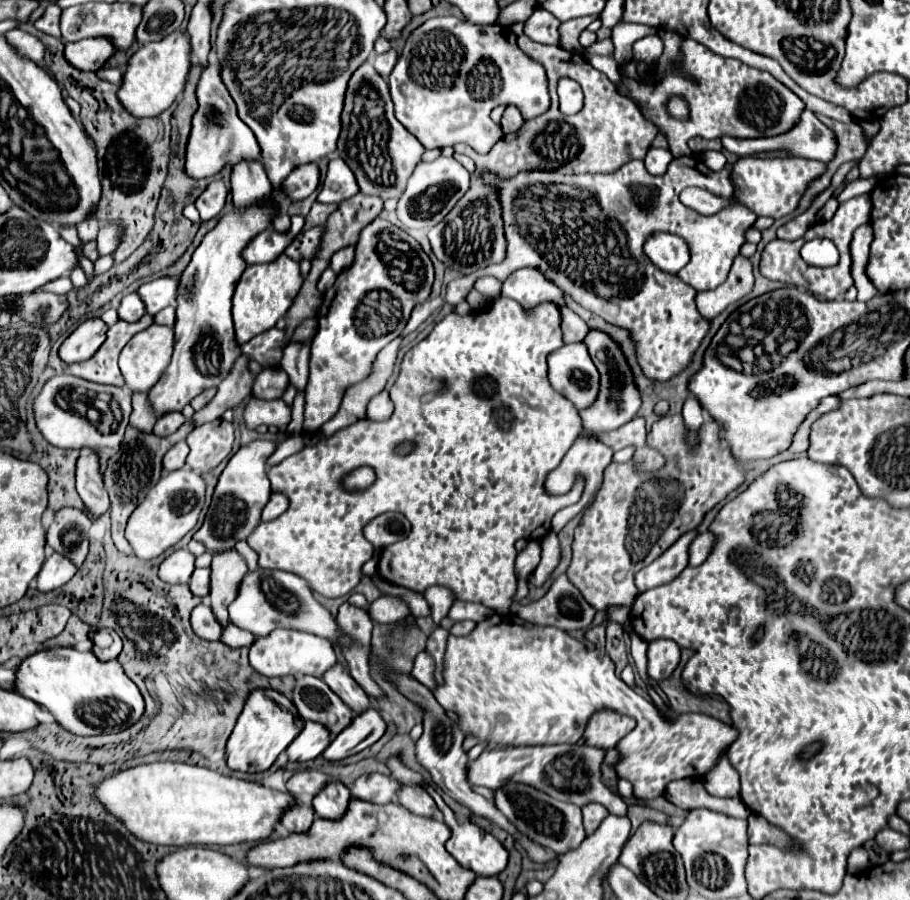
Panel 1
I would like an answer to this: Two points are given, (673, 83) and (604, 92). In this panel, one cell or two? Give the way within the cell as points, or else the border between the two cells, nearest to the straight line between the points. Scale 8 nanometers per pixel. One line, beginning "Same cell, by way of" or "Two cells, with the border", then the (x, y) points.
Two cells, with the border (615, 85), (616, 90), (623, 97), (634, 101), (634, 104), (638, 104), (641, 115), (647, 121), (656, 125), (658, 132)

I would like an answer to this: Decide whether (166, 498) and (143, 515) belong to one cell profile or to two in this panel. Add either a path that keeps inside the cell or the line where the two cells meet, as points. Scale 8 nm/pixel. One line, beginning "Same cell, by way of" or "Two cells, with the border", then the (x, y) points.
Same cell, by way of (154, 504)

